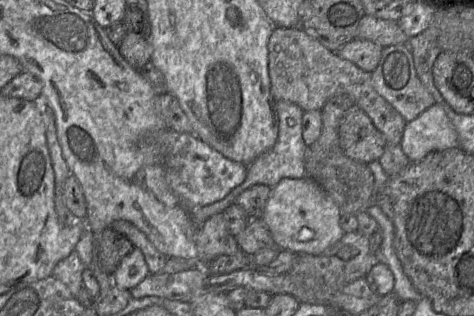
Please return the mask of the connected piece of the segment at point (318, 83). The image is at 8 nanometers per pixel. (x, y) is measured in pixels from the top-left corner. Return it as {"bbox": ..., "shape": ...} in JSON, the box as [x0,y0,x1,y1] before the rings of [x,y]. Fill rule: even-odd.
{"bbox":[268,26,407,144],"shape":[[[300,26],[275,27],[269,37],[268,51],[270,89],[276,102],[283,100],[294,103],[303,111],[321,110],[331,97],[347,94],[369,116],[387,144],[400,144],[407,122],[374,89],[371,73],[330,51]]]}

